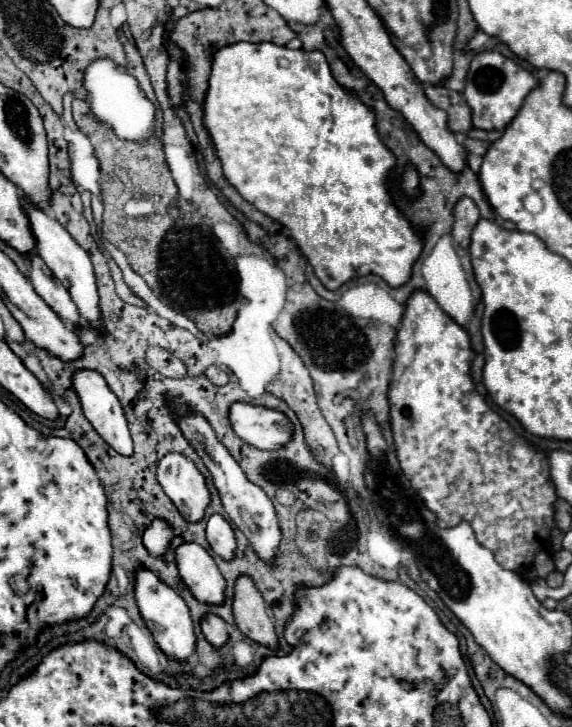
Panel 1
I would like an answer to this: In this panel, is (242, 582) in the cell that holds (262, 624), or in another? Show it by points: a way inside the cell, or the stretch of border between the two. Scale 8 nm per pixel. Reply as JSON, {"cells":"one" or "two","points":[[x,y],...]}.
{"cells":"one","points":[[256,603]]}

